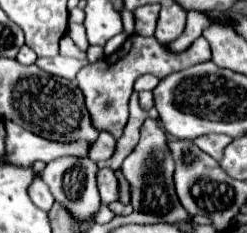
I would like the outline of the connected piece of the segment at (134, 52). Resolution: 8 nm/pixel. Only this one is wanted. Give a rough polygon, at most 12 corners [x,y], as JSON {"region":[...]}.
{"region":[[132,35],[118,53],[84,65],[76,79],[98,131],[118,139],[132,85],[150,73],[210,61],[198,37],[170,53],[154,37]]}

